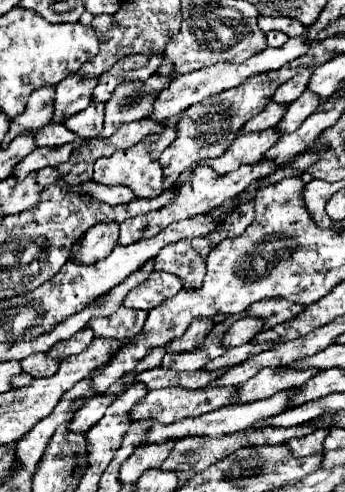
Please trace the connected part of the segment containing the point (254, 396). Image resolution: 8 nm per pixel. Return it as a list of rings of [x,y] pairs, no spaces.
[[[284,368],[260,370],[260,374],[252,376],[248,382],[236,386],[236,398],[232,400],[232,404],[250,404],[256,400],[270,398],[280,390],[304,384],[314,374],[318,374],[318,370],[300,370],[300,374],[296,374],[296,370],[284,370]]]

